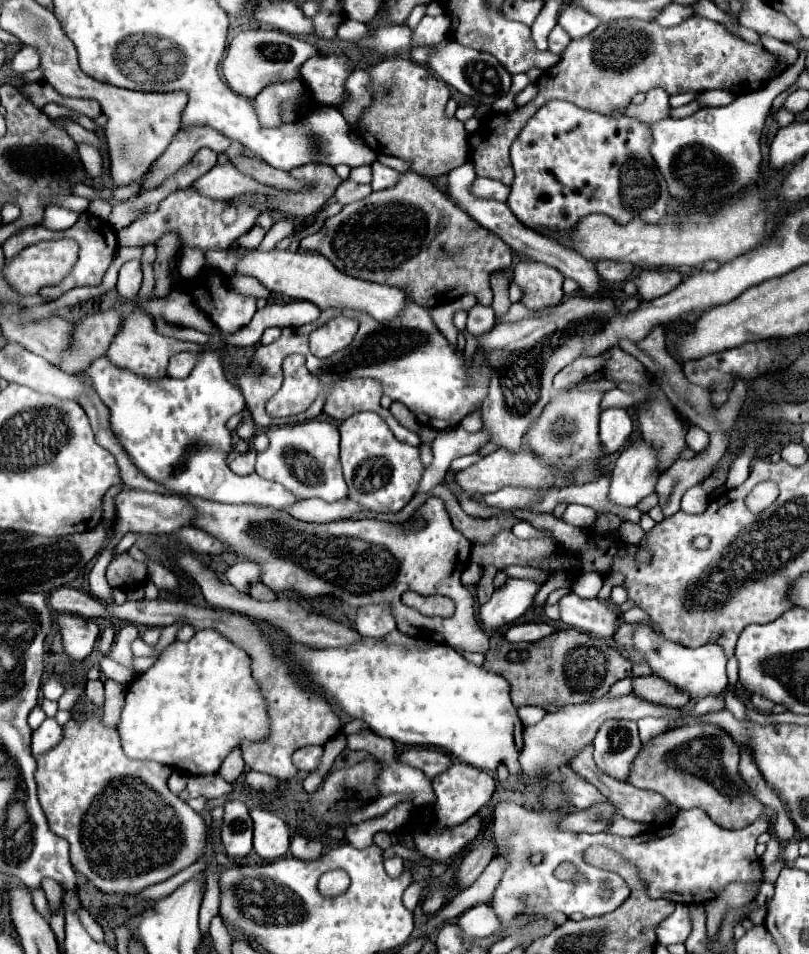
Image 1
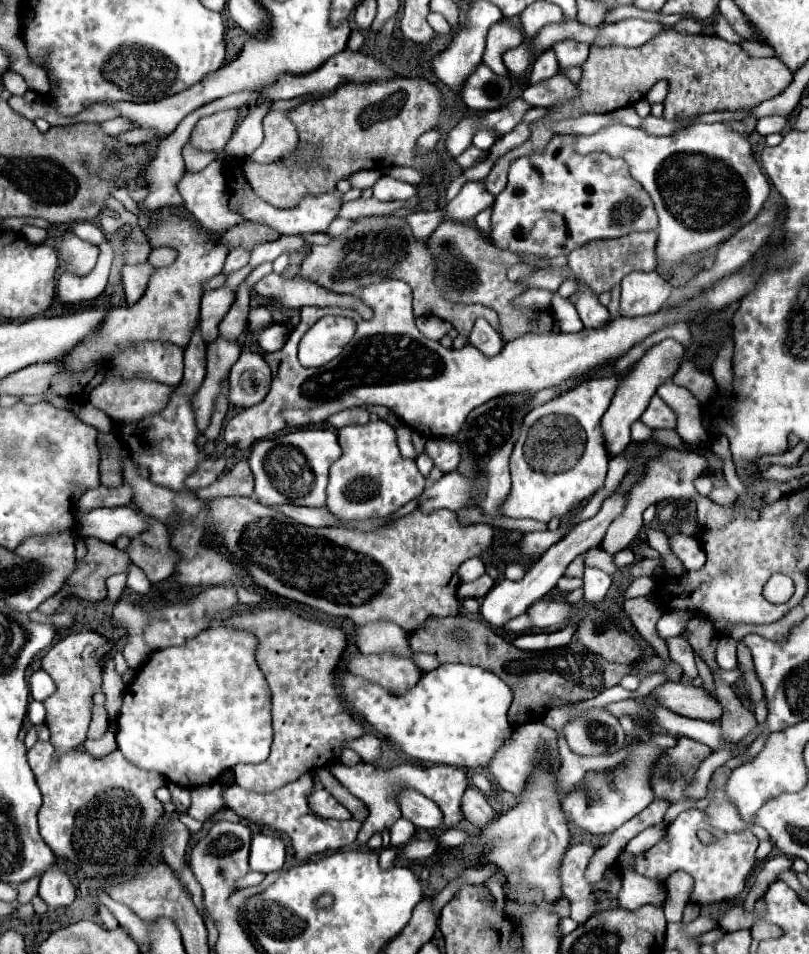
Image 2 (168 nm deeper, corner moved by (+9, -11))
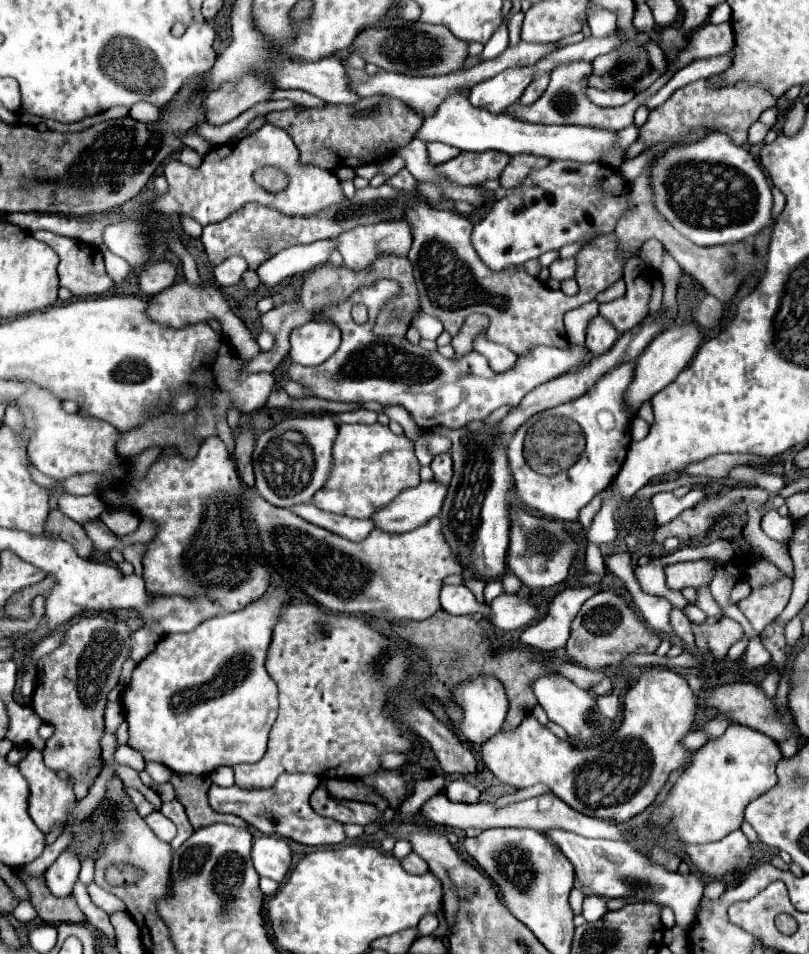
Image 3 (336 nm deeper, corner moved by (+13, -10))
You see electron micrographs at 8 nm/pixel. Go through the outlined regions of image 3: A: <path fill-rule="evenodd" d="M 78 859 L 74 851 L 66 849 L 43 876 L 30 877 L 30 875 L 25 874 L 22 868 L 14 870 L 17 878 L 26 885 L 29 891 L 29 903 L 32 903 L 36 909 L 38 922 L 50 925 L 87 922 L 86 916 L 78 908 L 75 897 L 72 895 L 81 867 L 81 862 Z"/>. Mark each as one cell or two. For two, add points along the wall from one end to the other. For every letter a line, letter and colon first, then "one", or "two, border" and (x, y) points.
A: two, border (43, 876), (45, 885), (52, 894), (59, 897), (71, 895)

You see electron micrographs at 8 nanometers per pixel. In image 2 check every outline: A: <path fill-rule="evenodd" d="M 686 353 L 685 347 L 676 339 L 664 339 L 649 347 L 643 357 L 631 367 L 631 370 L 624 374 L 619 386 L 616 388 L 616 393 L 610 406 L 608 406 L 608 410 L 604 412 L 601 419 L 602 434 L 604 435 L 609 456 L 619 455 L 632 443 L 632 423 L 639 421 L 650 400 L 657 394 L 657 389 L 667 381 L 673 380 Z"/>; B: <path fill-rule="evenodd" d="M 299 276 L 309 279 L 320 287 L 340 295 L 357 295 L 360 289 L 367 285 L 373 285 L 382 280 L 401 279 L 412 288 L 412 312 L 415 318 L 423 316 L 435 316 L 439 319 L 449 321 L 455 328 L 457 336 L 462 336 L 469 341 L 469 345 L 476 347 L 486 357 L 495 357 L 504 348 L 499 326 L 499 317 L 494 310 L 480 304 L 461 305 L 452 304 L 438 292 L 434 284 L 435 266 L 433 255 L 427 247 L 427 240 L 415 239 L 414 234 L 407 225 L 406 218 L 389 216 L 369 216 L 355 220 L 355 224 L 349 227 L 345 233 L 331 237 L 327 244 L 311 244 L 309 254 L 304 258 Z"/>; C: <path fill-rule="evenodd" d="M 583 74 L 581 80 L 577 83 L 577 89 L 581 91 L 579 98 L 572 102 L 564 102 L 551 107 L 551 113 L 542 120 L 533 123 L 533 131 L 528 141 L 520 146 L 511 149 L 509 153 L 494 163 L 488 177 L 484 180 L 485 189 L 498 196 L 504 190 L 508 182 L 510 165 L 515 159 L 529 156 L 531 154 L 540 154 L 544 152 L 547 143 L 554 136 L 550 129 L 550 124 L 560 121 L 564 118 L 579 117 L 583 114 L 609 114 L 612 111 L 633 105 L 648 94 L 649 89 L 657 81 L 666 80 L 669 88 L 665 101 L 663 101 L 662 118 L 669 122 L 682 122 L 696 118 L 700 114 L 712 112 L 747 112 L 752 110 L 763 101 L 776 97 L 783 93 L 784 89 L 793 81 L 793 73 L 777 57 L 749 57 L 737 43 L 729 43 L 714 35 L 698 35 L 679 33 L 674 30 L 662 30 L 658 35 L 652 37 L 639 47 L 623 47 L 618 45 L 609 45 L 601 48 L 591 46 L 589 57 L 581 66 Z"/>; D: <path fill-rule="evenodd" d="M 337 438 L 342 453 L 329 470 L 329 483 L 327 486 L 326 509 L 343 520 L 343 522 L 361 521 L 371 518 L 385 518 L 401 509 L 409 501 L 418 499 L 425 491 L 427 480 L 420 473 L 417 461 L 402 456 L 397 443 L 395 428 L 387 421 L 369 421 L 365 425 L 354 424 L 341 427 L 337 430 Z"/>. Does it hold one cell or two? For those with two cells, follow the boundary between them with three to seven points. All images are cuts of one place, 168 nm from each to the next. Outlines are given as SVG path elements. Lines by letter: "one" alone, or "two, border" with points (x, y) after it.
A: one
B: two, border (496, 330), (485, 319), (479, 317), (472, 325), (467, 340)
C: one
D: one

